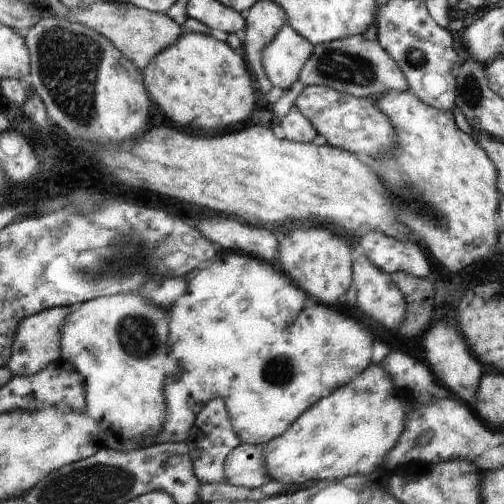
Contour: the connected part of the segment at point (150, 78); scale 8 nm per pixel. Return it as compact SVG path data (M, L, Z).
M184 32L175 45L165 49L144 69L143 74L152 101L184 128L224 132L244 122L256 104L246 62L228 44L208 34Z

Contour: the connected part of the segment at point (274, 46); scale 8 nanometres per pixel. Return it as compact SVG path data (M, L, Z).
M288 24L279 31L279 35L271 45L264 46L263 70L273 87L291 88L294 82L299 80L300 72L313 55L314 45L296 33Z

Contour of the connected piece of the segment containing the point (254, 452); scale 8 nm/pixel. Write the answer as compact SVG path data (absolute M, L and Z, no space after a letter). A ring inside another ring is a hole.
M242 443L226 459L226 476L230 485L260 488L271 480L266 474L262 445Z

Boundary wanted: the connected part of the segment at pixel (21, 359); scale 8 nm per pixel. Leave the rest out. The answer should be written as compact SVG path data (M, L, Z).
M64 307L44 310L43 313L34 314L24 318L19 323L15 333L14 345L11 347L11 361L8 368L13 376L32 376L46 368L48 364L62 359L60 350L60 338L63 335L64 322L67 322L68 314L72 308Z

